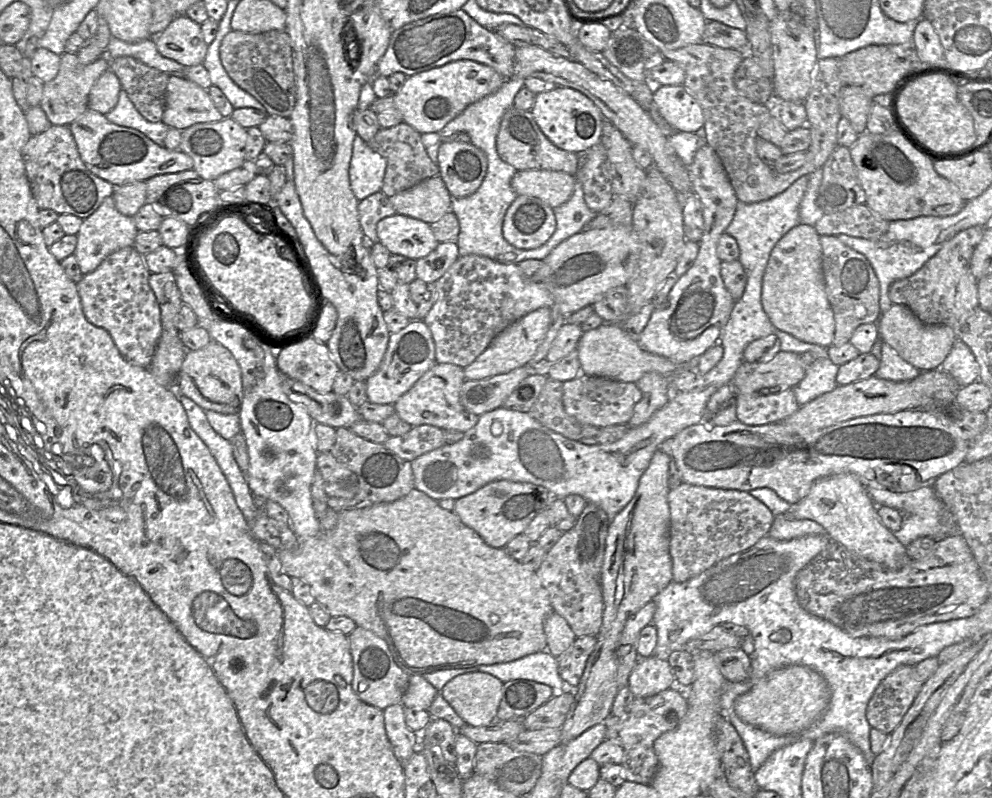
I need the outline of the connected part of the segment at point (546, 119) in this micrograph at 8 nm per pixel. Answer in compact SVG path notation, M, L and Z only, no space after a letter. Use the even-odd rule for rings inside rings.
M563 86L536 94L531 114L544 135L558 148L583 154L600 143L604 117L595 103L583 93Z

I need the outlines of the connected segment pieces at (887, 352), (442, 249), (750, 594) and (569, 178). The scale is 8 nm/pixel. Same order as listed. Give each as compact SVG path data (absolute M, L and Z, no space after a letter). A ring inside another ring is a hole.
M882 341L880 365L875 373L876 377L902 382L915 379L920 373L919 369L906 362L890 345Z
M439 243L430 254L416 261L416 278L425 283L438 281L459 256L457 243Z
M758 488L749 491L749 494L765 504L774 515L768 535L761 538L751 548L717 562L697 577L683 583L671 581L666 588L655 596L653 602L656 610L652 625L657 630L657 646L654 656L667 660L674 651L686 650L686 644L690 640L697 639L714 627L721 626L726 622L744 626L748 629L749 634L742 639L741 648L747 655L752 654L751 673L749 678L742 682L725 681L720 697L720 706L721 714L734 726L739 734L749 755L753 771L756 771L774 751L792 744L799 737L815 740L828 733L845 736L862 752L867 764L870 766L876 755L871 750L870 731L872 727L866 718L866 710L868 702L878 685L888 674L901 665L915 666L927 658L937 657L947 646L973 639L973 622L969 617L935 622L920 626L899 640L888 640L851 636L831 622L808 613L797 600L795 578L800 570L824 550L832 540L818 523L807 519L797 520L791 517L789 511L792 505L781 499L772 489ZM780 629L787 629L791 632L789 642L779 643L771 640L771 635ZM789 665L809 667L820 673L826 680L831 691L831 698L821 718L801 736L774 735L742 721L735 711L737 697L750 690L757 680L760 680L771 671Z
M517 170L511 179L518 196L539 198L553 209L571 197L575 183L575 176L554 170Z

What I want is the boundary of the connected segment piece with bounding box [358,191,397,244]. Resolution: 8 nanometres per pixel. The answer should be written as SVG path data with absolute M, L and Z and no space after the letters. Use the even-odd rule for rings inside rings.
M376 192L358 203L359 221L366 240L370 244L379 242L377 224L383 218L397 212L391 205L389 197L383 192Z

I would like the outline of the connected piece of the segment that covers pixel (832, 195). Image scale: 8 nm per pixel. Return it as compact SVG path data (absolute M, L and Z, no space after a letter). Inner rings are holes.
M838 145L822 167L817 204L825 214L866 204L866 193L857 178L850 149Z

